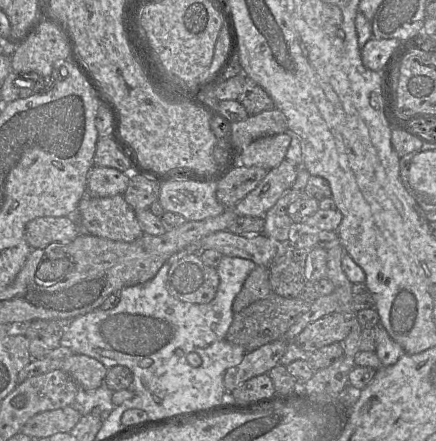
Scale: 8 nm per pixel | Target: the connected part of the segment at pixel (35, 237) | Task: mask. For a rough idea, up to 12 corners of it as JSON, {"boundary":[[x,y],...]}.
{"boundary":[[38,217],[25,225],[31,249],[66,245],[78,236],[68,217]]}

